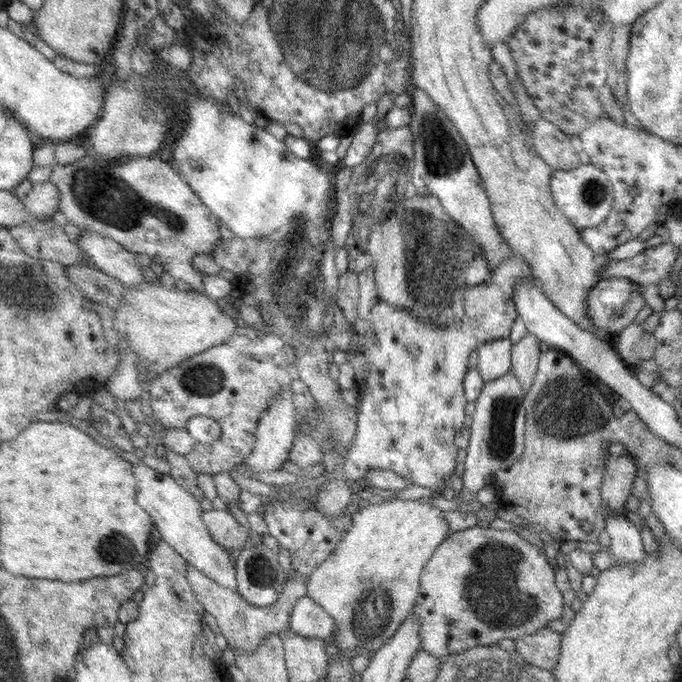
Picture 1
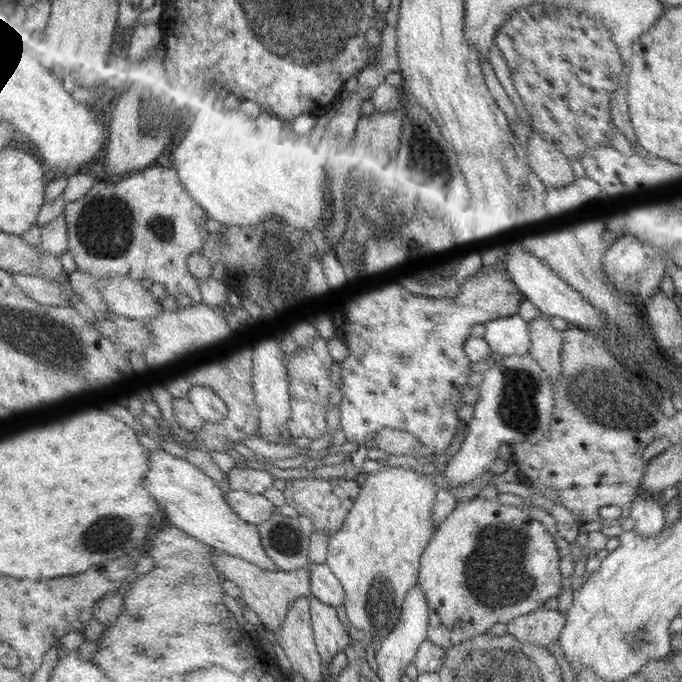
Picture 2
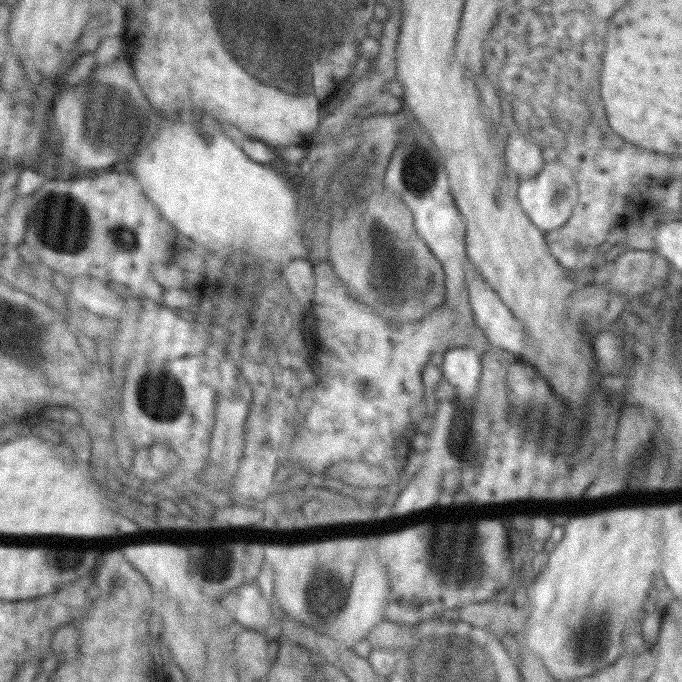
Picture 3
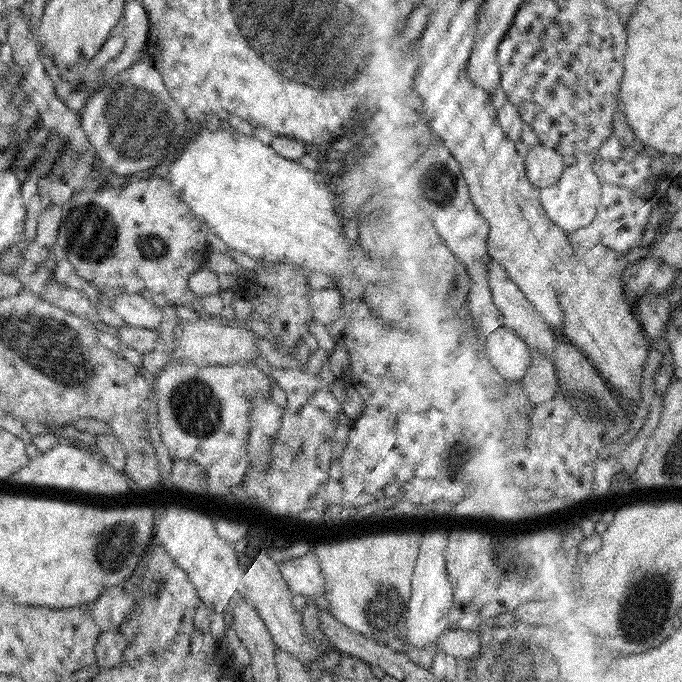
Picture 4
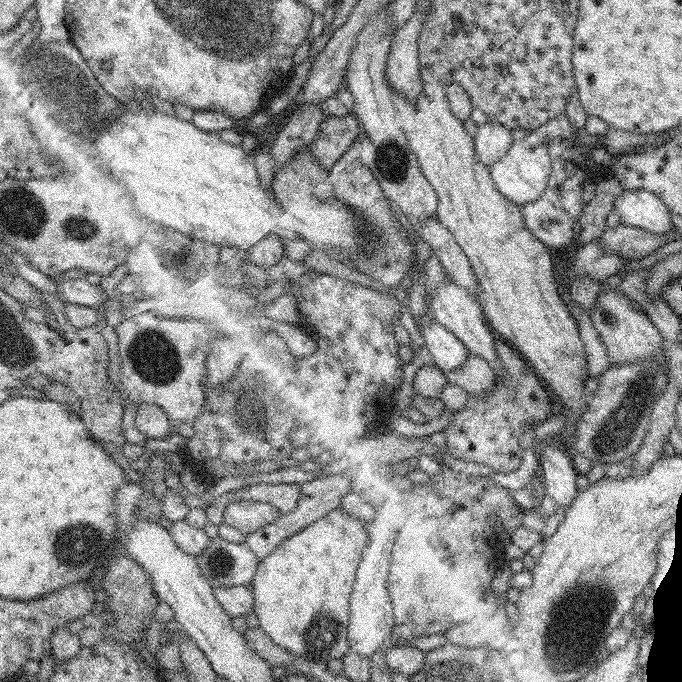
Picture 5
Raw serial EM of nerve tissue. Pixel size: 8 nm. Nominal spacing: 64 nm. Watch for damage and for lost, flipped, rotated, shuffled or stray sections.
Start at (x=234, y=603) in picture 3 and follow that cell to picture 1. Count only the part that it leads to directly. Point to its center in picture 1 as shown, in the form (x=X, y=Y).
(x=310, y=618)

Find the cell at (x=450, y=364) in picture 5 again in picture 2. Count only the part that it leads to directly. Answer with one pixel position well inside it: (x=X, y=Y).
(x=509, y=337)

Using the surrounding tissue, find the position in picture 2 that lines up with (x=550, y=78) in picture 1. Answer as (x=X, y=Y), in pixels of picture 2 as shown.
(x=546, y=87)

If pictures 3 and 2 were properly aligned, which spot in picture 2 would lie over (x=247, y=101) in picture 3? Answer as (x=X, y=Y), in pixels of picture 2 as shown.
(x=266, y=77)

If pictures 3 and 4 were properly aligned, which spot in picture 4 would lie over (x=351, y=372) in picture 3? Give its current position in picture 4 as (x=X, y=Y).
(x=383, y=407)

